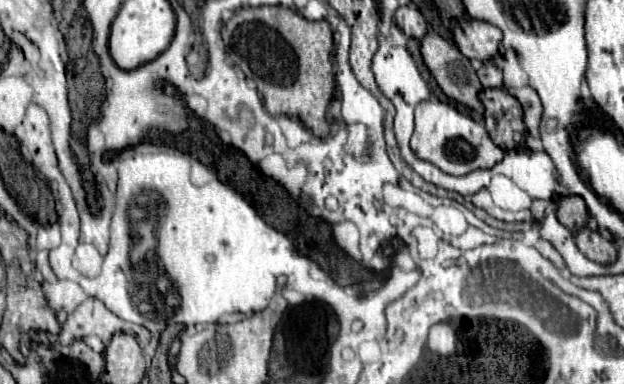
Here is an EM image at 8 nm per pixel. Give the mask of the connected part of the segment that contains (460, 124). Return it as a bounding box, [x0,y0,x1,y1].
[411,98,505,176]

